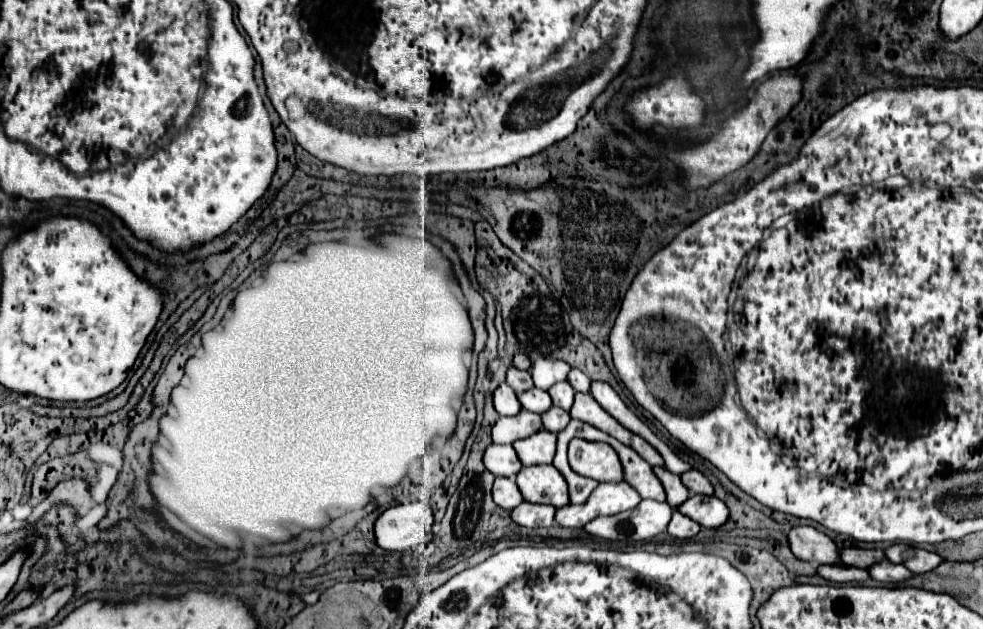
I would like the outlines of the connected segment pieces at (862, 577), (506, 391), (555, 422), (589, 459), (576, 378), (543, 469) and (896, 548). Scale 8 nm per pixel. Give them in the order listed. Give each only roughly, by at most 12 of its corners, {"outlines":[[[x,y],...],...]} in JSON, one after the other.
{"outlines":[[[842,563],[820,565],[820,577],[834,583],[860,583],[870,575],[866,569]],[[506,383],[494,391],[498,415],[516,415],[522,409]],[[550,407],[542,417],[546,431],[558,433],[570,423],[560,407]],[[572,439],[572,471],[596,481],[622,481],[608,443]],[[570,369],[574,391],[588,393],[590,379],[580,369]],[[554,465],[522,467],[528,503],[564,507],[568,485]],[[890,545],[884,555],[912,573],[942,563],[940,555],[906,545]]]}

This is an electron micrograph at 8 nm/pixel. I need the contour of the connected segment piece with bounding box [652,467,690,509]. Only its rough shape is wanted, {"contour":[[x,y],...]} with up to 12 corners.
{"contour":[[664,467],[652,471],[666,491],[666,501],[676,509],[690,497],[680,481]]}

